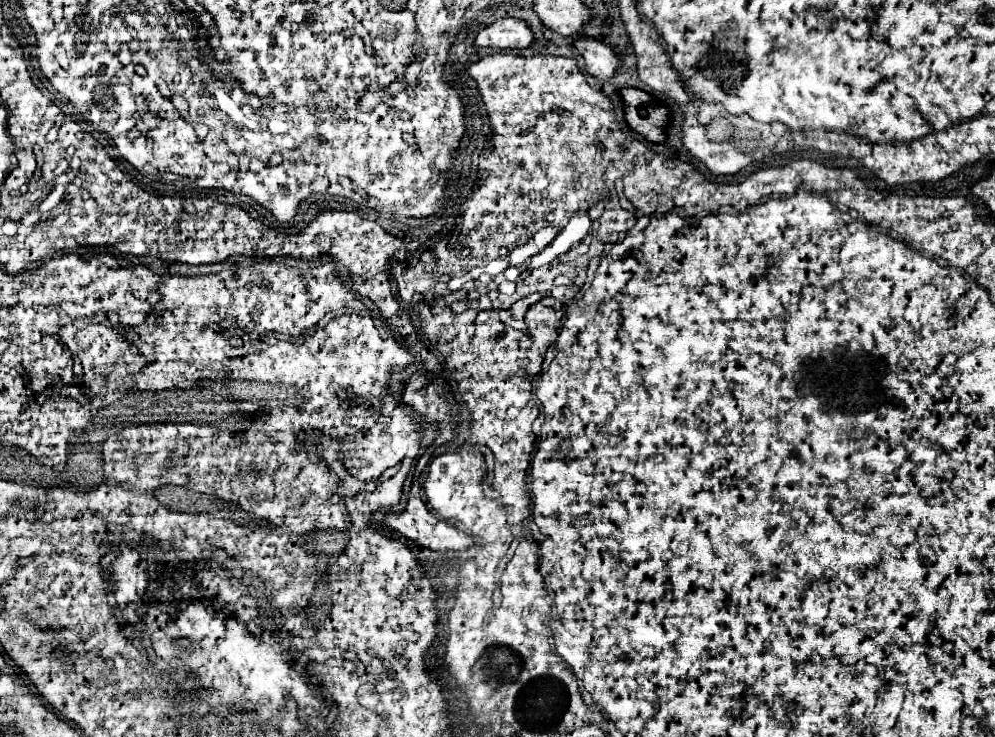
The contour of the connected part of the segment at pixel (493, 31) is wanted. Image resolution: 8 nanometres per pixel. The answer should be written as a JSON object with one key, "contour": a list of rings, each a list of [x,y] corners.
{"contour":[[[500,19],[478,31],[474,45],[496,49],[524,49],[534,41],[534,35],[522,19]]]}

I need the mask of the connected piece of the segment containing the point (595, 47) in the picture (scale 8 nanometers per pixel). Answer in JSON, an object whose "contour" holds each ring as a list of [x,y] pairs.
{"contour":[[[580,35],[574,39],[572,47],[586,61],[586,71],[598,79],[608,79],[620,65],[618,55],[608,45],[604,45],[602,41],[596,41],[592,37]]]}

